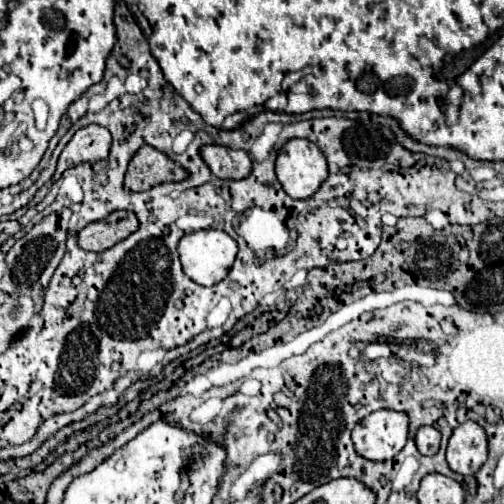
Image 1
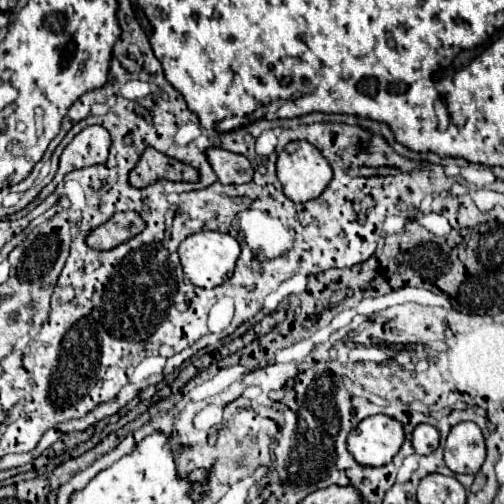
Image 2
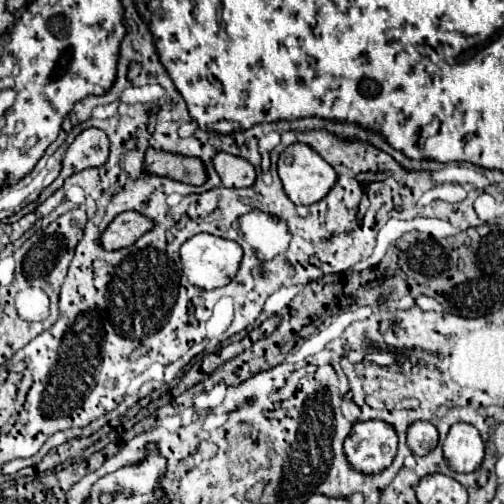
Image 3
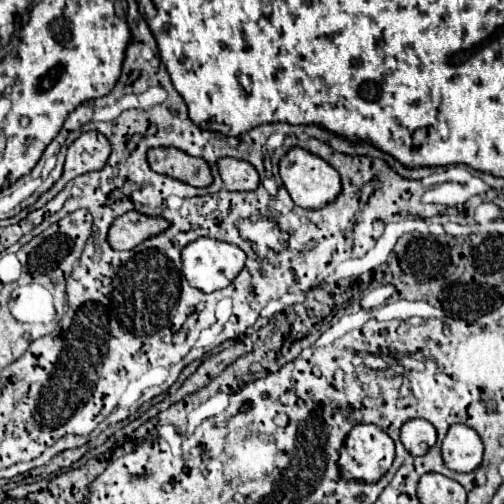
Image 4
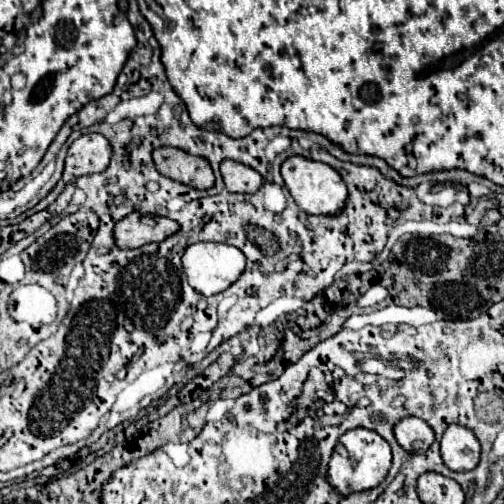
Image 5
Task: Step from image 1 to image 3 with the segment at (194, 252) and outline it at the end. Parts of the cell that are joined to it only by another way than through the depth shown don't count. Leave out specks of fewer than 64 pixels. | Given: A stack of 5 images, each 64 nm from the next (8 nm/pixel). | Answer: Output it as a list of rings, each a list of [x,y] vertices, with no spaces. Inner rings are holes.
[[[196,234],[194,238],[186,240],[180,248],[182,256],[182,270],[192,286],[198,286],[202,290],[214,290],[220,286],[226,286],[238,272],[238,266],[242,262],[242,248],[226,238],[212,236],[212,234]]]

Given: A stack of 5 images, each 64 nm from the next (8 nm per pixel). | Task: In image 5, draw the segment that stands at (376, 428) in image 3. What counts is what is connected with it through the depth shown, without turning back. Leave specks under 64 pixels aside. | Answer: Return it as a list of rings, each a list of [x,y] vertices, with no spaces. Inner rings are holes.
[[[354,428],[348,430],[336,444],[332,458],[328,462],[326,480],[340,496],[350,496],[354,492],[364,492],[370,488],[376,488],[386,478],[392,464],[392,452],[390,444],[378,436],[376,432],[368,432],[366,428]]]

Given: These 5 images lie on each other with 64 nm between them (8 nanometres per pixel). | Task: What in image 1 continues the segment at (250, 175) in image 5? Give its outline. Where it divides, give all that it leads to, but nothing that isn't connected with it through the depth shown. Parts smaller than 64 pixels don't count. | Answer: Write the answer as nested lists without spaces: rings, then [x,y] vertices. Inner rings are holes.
[[[210,144],[202,148],[202,160],[210,166],[212,174],[220,180],[242,180],[252,172],[252,160],[246,152]]]

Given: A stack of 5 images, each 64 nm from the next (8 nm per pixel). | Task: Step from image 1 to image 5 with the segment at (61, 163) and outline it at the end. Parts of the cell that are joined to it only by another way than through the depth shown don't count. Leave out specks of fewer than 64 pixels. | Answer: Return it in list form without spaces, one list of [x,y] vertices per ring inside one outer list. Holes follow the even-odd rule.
[[[84,134],[78,140],[74,140],[66,154],[66,166],[64,166],[62,178],[58,180],[54,190],[28,214],[46,210],[58,198],[58,194],[64,190],[68,182],[74,182],[76,178],[86,176],[86,174],[104,172],[110,164],[110,158],[112,158],[112,146],[102,134]]]

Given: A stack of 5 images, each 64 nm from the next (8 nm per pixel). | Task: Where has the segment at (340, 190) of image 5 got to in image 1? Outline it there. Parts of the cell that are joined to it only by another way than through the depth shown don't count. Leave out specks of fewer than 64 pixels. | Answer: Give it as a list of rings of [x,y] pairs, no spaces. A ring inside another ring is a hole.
[[[292,138],[278,152],[276,176],[290,198],[306,200],[328,178],[326,158],[310,140]]]

